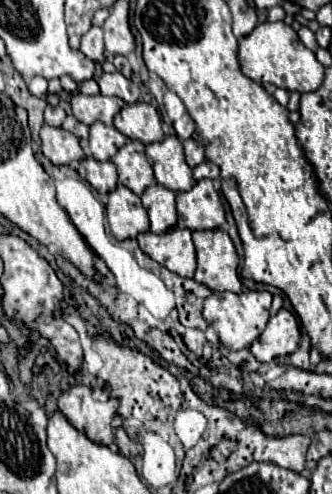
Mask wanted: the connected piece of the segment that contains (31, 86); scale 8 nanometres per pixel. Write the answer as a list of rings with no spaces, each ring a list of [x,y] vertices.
[[[36,76],[31,80],[27,87],[32,95],[42,97],[48,92],[48,81],[43,77]]]

